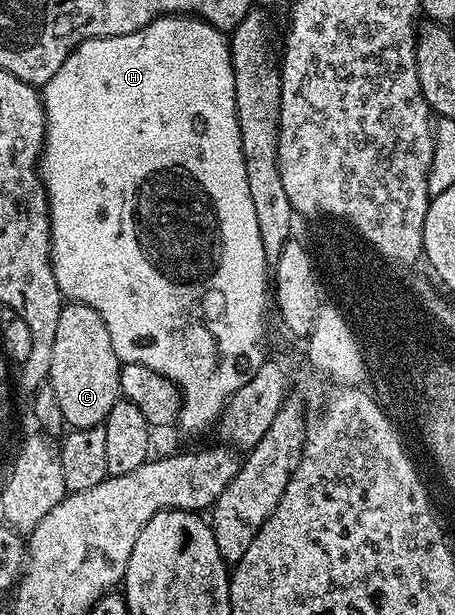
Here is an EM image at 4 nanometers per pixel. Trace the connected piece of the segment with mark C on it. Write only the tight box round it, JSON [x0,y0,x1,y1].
[49,303,121,430]

